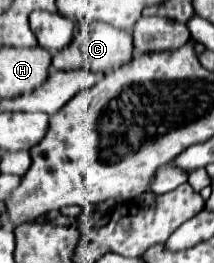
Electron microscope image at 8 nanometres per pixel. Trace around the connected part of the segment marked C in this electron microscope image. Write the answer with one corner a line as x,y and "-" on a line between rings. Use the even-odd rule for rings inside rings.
87,22
79,24
77,36
69,48
57,52
53,56
55,70
71,70
71,68
85,68
95,74
109,74
133,60
133,34
125,30
117,30
103,22

